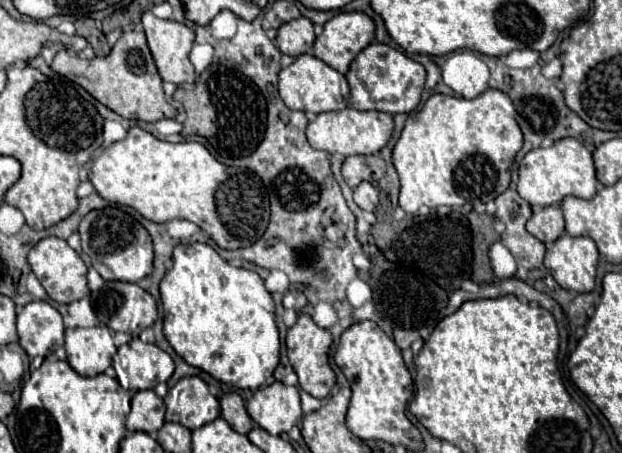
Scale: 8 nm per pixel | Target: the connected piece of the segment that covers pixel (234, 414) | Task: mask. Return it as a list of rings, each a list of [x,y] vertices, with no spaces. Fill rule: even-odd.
[[[227,393],[221,397],[221,417],[241,435],[247,435],[255,427],[245,411],[245,401],[237,393]]]

